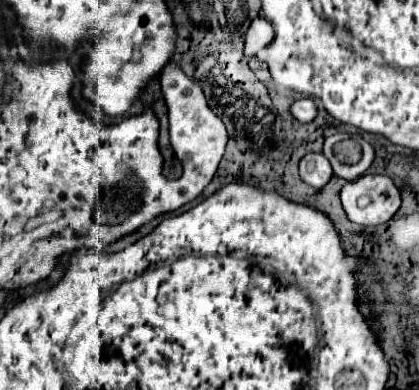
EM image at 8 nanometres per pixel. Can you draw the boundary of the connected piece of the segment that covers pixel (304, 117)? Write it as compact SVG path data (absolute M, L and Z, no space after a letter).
M300 99L300 101L292 103L290 113L292 113L294 119L298 119L302 123L308 123L316 117L316 105L312 103L312 99Z

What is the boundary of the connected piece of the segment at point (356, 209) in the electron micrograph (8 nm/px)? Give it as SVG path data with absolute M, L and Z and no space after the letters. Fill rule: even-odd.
M362 175L346 183L340 197L348 219L364 227L386 223L400 207L400 191L386 175Z

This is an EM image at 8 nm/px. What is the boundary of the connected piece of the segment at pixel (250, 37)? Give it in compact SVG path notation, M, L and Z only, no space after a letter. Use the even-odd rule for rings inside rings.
M254 19L244 35L244 59L252 59L274 37L272 25L266 19Z

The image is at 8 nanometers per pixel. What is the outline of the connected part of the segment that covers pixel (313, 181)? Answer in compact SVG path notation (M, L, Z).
M306 153L300 159L300 177L310 187L322 189L332 177L330 161L322 153Z

